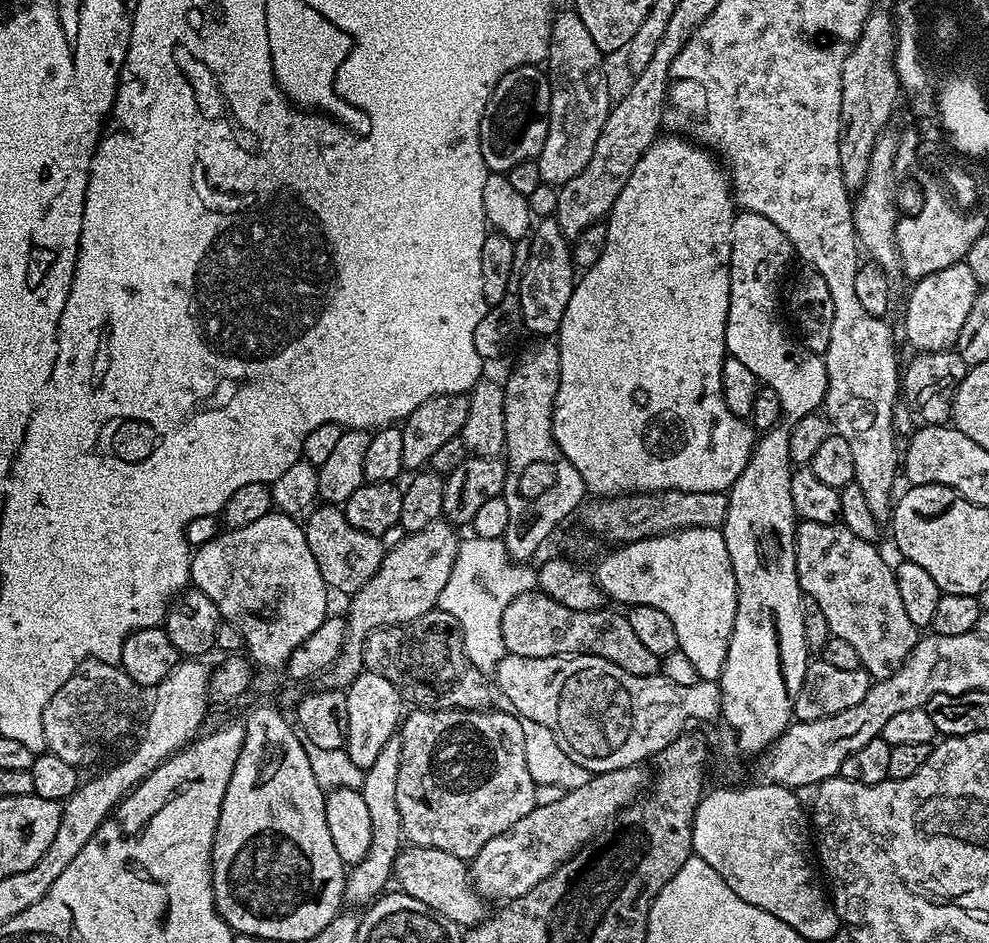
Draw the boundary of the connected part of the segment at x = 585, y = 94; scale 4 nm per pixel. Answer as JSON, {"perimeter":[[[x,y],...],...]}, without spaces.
{"perimeter":[[[574,10],[564,11],[557,11],[550,30],[546,71],[552,83],[552,105],[546,142],[538,157],[541,181],[555,186],[570,182],[590,161],[610,109],[608,84],[600,65],[602,54],[594,46],[594,38],[590,38],[586,26],[582,26],[582,18]]]}

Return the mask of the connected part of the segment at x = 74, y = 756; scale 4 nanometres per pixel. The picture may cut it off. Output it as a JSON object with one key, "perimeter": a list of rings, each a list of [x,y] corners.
{"perimeter":[[[83,660],[50,698],[42,714],[47,751],[77,766],[92,764],[107,748],[112,748],[132,728],[140,712],[142,689],[124,669],[101,660]]]}

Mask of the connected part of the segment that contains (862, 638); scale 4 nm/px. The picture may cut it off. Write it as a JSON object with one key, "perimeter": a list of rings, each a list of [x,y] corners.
{"perimeter":[[[800,520],[796,525],[796,569],[798,582],[803,595],[814,598],[822,614],[826,614],[826,622],[830,622],[830,630],[834,636],[850,642],[850,646],[858,653],[860,667],[867,670],[873,681],[890,678],[904,665],[906,658],[914,650],[918,639],[918,629],[902,603],[898,594],[898,582],[893,565],[884,561],[879,547],[870,542],[862,542],[858,534],[850,534],[843,524],[823,524]]]}

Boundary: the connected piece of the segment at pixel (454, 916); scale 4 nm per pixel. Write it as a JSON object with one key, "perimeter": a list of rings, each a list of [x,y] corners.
{"perimeter":[[[404,846],[396,856],[392,870],[395,883],[400,883],[397,884],[399,891],[410,894],[410,898],[418,898],[418,902],[444,917],[449,924],[471,926],[485,919],[485,897],[472,885],[469,865],[454,854],[446,854],[446,850]]]}

